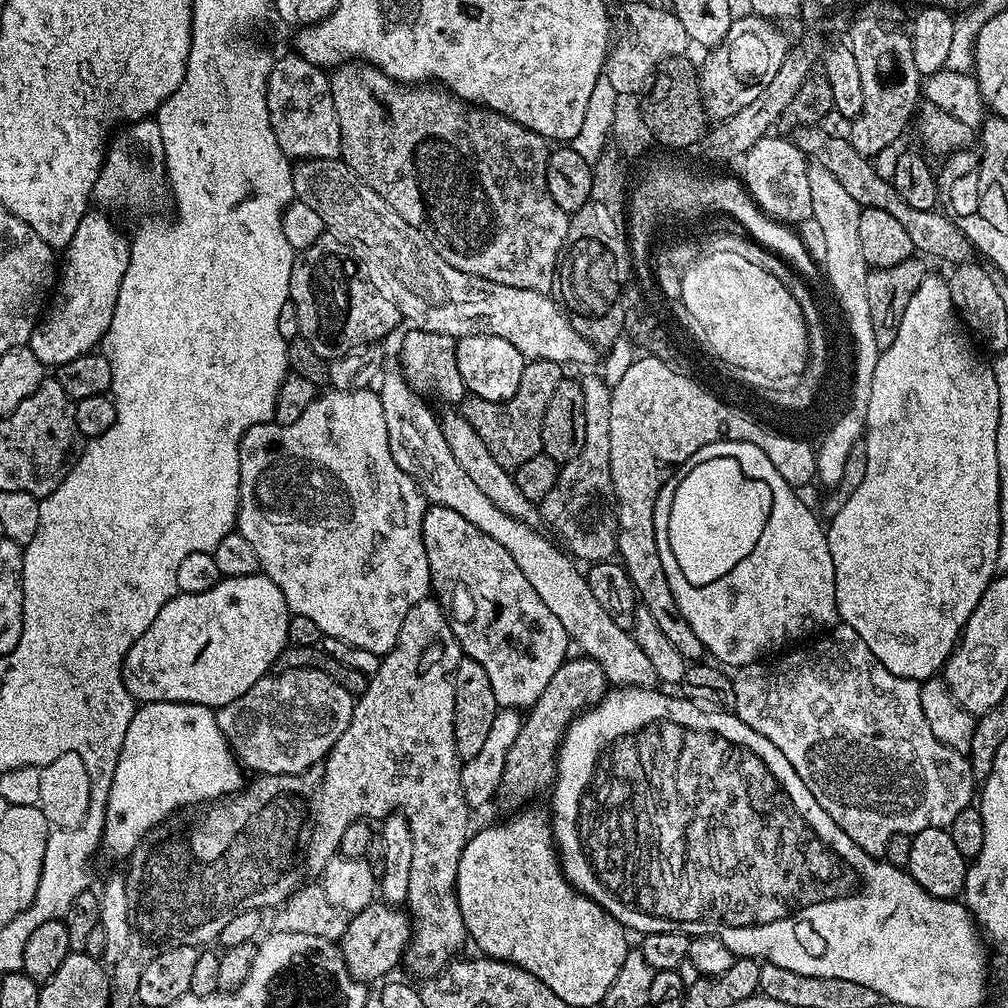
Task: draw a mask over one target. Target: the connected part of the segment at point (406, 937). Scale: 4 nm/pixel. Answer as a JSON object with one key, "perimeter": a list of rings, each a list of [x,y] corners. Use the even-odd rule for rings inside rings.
{"perimeter":[[[373,902],[366,910],[355,913],[349,919],[343,940],[338,947],[344,953],[344,961],[350,974],[365,986],[372,986],[375,980],[383,981],[388,971],[403,961],[412,938],[412,921],[405,909],[383,902]]]}

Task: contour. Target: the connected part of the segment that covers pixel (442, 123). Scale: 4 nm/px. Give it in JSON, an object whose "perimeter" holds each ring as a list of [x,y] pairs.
{"perimeter":[[[345,62],[331,73],[330,79],[336,121],[340,127],[340,156],[348,168],[354,170],[354,174],[358,174],[358,178],[362,178],[362,182],[366,186],[370,186],[370,190],[379,194],[406,222],[422,226],[422,231],[434,246],[434,250],[438,250],[438,254],[442,254],[442,258],[446,258],[446,262],[450,262],[450,266],[471,276],[498,282],[502,286],[514,286],[522,290],[534,290],[545,294],[553,291],[554,281],[558,276],[560,252],[566,242],[570,216],[569,213],[560,209],[558,202],[554,202],[554,198],[550,198],[550,190],[546,190],[549,141],[534,130],[514,122],[494,110],[467,104],[459,96],[454,96],[447,90],[441,90],[436,86],[408,87],[399,84],[372,64]]]}

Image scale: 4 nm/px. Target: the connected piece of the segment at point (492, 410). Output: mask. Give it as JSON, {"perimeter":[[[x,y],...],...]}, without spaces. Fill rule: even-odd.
{"perimeter":[[[528,360],[522,370],[522,382],[518,382],[518,390],[514,390],[514,398],[487,400],[469,395],[459,405],[459,412],[478,430],[478,438],[486,442],[486,450],[490,450],[498,466],[514,470],[542,451],[542,418],[546,418],[546,406],[561,378],[561,365],[550,360]]]}

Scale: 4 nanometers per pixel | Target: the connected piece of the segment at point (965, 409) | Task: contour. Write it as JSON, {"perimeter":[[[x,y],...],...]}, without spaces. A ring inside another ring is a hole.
{"perimeter":[[[932,274],[925,275],[922,286],[918,286],[918,290],[914,290],[914,298],[910,298],[910,302],[906,302],[906,311],[902,314],[902,322],[898,322],[898,338],[894,338],[894,342],[890,342],[890,346],[881,351],[878,366],[874,366],[874,378],[870,382],[870,398],[864,419],[866,431],[862,437],[866,446],[866,476],[862,479],[858,490],[854,491],[854,494],[850,494],[850,498],[842,506],[842,510],[839,510],[838,514],[830,520],[826,528],[830,558],[834,558],[834,590],[836,591],[836,608],[840,612],[840,620],[854,630],[858,630],[858,638],[862,638],[862,642],[866,642],[866,646],[870,646],[870,654],[874,654],[874,658],[878,658],[878,662],[882,662],[882,666],[886,666],[886,670],[890,670],[890,674],[917,682],[925,682],[924,680],[930,679],[935,672],[937,675],[943,669],[945,662],[948,661],[948,657],[951,656],[953,648],[959,641],[970,614],[974,614],[982,594],[988,589],[988,583],[998,572],[996,563],[998,562],[998,546],[1000,545],[1000,467],[998,466],[996,439],[998,438],[998,418],[1000,417],[1000,395],[998,394],[995,371],[990,367],[989,361],[987,364],[986,361],[980,360],[979,354],[972,349],[971,343],[973,344],[973,341],[970,339],[969,333],[962,327],[962,321],[956,308],[952,305],[947,279],[943,275],[941,277],[932,276]]]}

